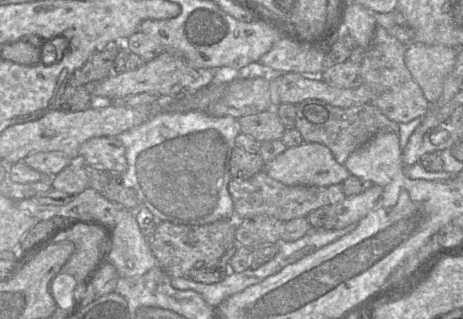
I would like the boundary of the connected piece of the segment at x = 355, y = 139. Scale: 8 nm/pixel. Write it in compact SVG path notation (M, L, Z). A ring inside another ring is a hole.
M306 99L296 105L295 128L305 143L320 143L332 152L335 160L345 165L349 155L379 132L394 132L399 137L399 123L387 118L371 103L340 108L322 100Z

